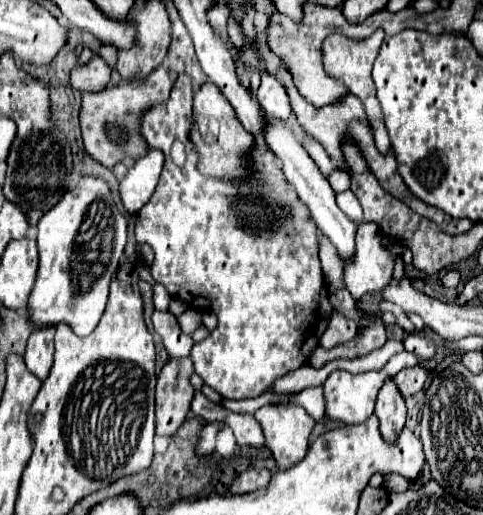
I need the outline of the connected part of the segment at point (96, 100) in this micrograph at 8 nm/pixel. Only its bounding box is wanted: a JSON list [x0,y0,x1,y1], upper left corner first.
[79,65,171,169]

